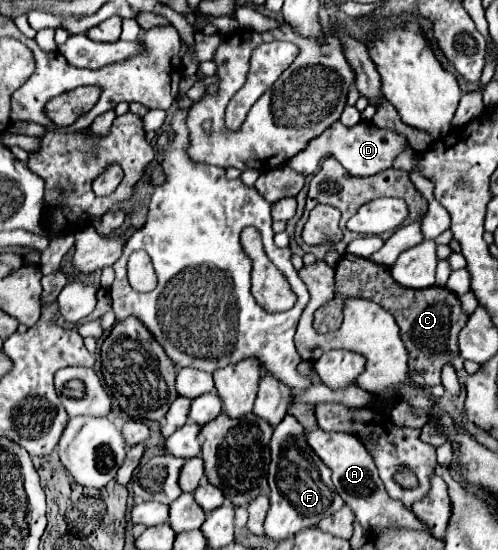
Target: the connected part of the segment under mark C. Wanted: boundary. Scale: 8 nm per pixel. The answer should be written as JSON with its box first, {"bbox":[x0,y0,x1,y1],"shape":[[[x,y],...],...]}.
{"bbox":[336,254,468,386],"shape":[[[344,254],[336,266],[336,294],[336,304],[340,304],[344,298],[358,296],[370,298],[386,308],[400,324],[400,336],[410,352],[412,380],[420,386],[442,384],[442,366],[458,354],[458,332],[468,322],[468,316],[460,316],[460,300],[454,292],[440,286],[430,286],[424,290],[404,288],[392,280],[392,274],[386,266],[354,254]]]}

